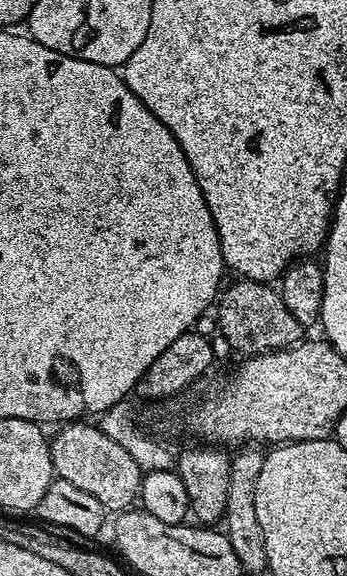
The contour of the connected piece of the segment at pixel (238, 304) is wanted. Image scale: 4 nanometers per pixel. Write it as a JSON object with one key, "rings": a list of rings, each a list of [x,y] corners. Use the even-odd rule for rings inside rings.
{"rings":[[[238,279],[234,285],[227,284],[219,294],[214,307],[217,332],[230,343],[233,352],[249,357],[264,352],[280,351],[303,340],[304,329],[281,296],[271,284]]]}

